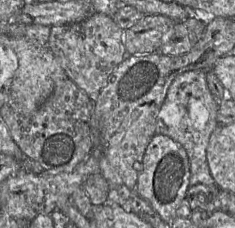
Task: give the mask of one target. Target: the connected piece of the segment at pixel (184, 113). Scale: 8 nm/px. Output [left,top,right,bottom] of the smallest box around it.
[156,71,219,186]

